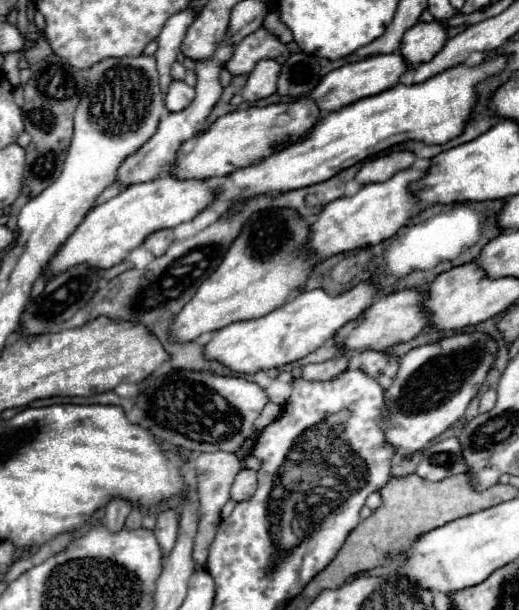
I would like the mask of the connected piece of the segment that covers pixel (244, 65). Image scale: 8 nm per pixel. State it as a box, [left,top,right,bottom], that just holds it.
[226,28,284,74]

